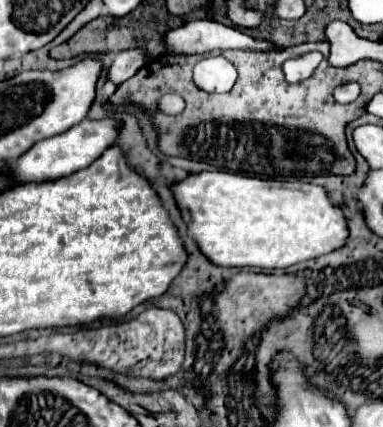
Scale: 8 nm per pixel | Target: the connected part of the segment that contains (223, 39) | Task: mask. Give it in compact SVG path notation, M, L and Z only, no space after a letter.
M193 20L165 36L167 50L173 54L207 54L213 50L253 50L271 52L277 46L269 40L257 40L215 20Z

